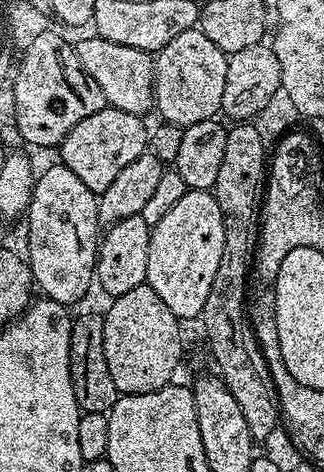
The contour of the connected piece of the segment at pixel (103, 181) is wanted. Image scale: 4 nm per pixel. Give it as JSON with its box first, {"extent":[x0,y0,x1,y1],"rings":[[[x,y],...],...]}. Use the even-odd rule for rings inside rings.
{"extent":[60,106,148,194],"rings":[[[109,106],[96,110],[96,114],[88,114],[84,122],[76,122],[72,130],[60,145],[61,163],[66,165],[88,190],[100,194],[112,186],[112,181],[128,166],[128,162],[136,162],[140,154],[148,150],[148,124],[141,116],[128,114],[124,110],[116,110]]]}

